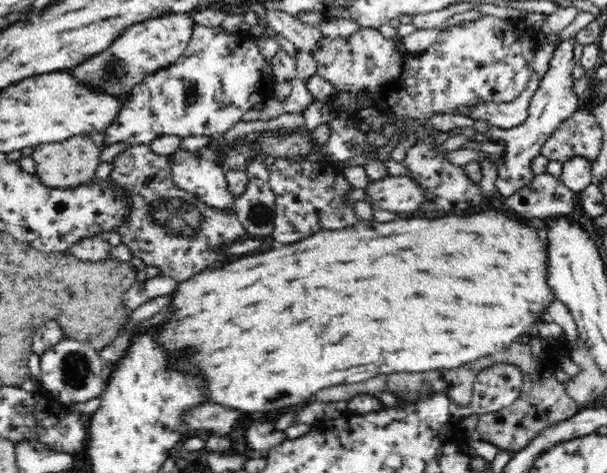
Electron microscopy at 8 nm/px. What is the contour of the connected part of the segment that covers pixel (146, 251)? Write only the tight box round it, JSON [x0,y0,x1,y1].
[111,144,247,283]

